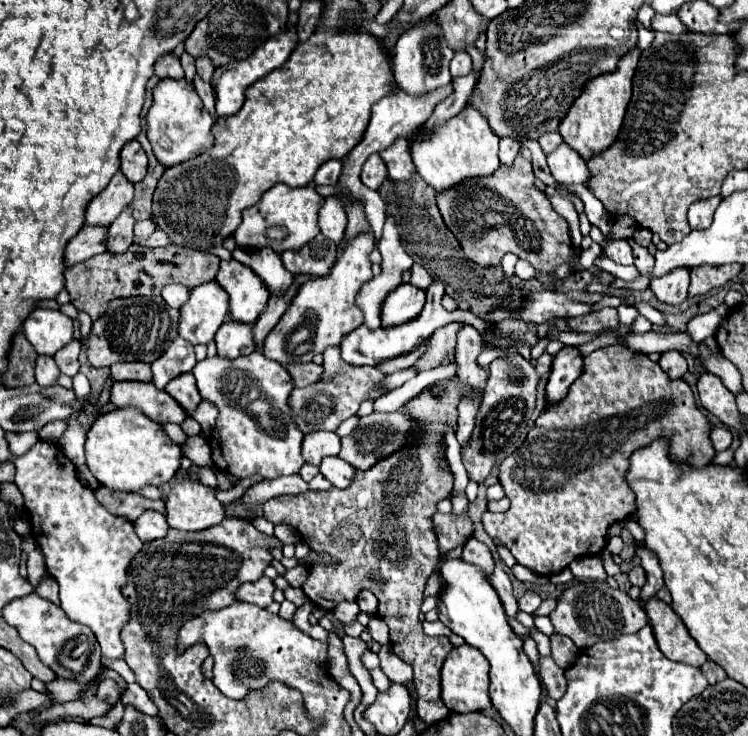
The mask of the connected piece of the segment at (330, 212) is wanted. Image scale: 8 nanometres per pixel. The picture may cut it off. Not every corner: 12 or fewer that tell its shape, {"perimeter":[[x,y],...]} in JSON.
{"perimeter":[[336,198],[318,212],[322,234],[340,244],[348,216]]}

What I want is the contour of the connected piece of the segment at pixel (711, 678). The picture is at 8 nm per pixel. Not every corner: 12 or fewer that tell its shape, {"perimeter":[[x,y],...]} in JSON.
{"perimeter":[[712,660],[700,666],[710,684],[726,678],[724,668]]}

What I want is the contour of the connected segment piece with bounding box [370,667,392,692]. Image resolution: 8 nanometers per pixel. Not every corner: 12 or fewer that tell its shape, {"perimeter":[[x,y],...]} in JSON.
{"perimeter":[[380,667],[370,670],[374,685],[380,692],[389,689],[392,682]]}

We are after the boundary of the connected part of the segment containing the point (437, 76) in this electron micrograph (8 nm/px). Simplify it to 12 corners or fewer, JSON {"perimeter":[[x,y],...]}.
{"perimeter":[[434,22],[404,32],[392,58],[398,86],[424,96],[452,82]]}

